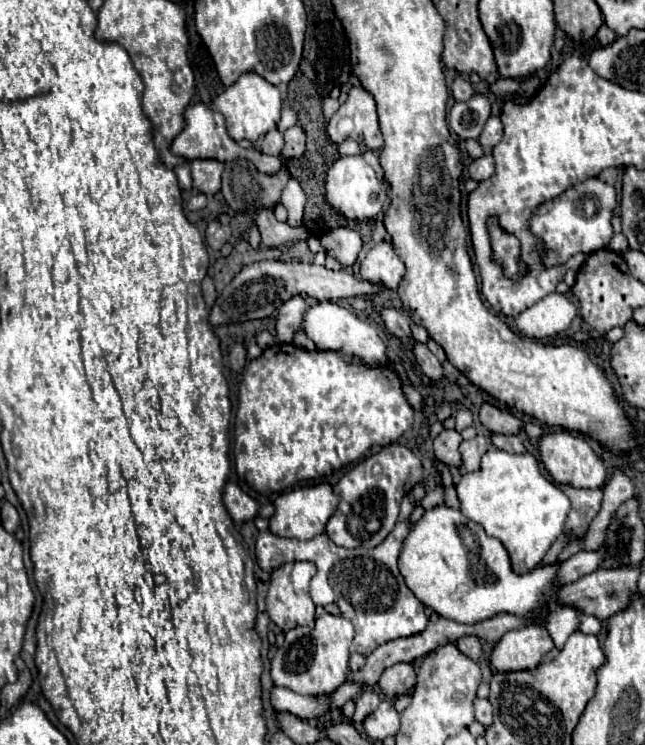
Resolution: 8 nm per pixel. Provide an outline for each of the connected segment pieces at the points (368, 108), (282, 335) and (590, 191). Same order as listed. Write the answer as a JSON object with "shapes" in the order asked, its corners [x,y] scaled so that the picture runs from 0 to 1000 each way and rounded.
{"shapes":[[[[547,117],[541,133],[526,144],[507,168],[510,187],[516,192],[532,192],[535,187],[550,187],[560,197],[572,203],[588,203],[594,197],[594,184],[584,165],[581,136],[563,117]]],[[[464,396],[436,409],[429,423],[429,436],[426,436],[429,460],[454,460],[457,447],[467,442],[470,420],[473,420],[473,404]]],[[[922,238],[922,240],[910,240],[907,246],[898,246],[895,251],[885,251],[882,256],[876,256],[876,262],[867,262],[864,267],[833,278],[823,294],[823,310],[826,315],[845,323],[842,329],[854,340],[845,348],[845,353],[851,356],[870,353],[898,337],[919,340],[929,334],[941,334],[950,318],[947,291],[950,291],[953,275],[957,275],[953,251]]]]}

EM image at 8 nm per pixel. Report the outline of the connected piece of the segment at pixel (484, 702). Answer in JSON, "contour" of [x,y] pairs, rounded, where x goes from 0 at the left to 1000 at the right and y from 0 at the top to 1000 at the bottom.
{"contour":[[[736,938],[736,965],[755,979],[764,973],[764,949],[758,938]]]}

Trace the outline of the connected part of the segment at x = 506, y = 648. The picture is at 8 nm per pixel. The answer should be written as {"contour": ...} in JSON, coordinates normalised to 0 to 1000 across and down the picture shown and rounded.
{"contour":[[[823,836],[811,844],[789,847],[761,874],[764,901],[808,901],[833,895],[839,882],[857,871],[857,858],[845,839]]]}

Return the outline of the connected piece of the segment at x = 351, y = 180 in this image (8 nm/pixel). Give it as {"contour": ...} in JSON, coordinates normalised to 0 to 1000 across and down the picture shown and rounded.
{"contour":[[[541,208],[522,213],[507,232],[504,256],[507,256],[507,270],[519,281],[526,281],[538,294],[550,294],[550,297],[578,294],[594,281],[594,272],[600,267],[600,256],[594,246],[581,238],[581,230],[563,213],[563,208]]]}

